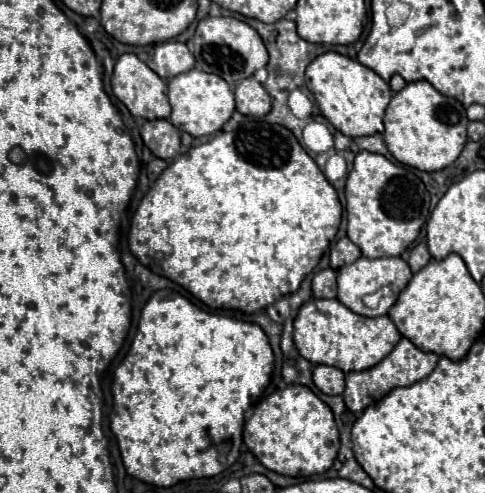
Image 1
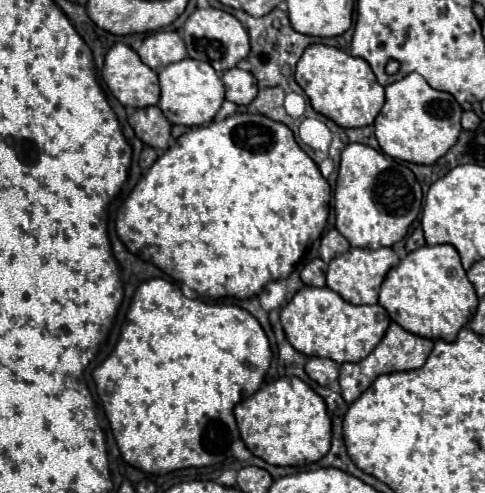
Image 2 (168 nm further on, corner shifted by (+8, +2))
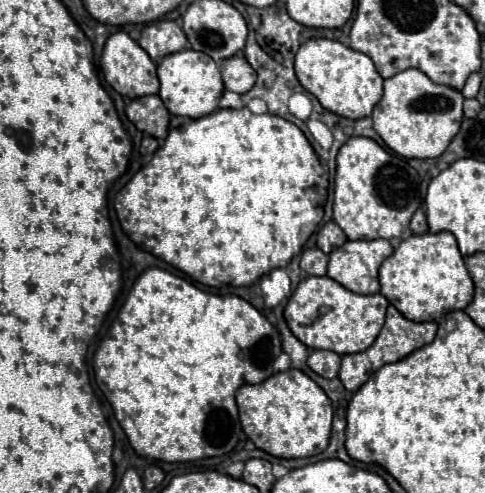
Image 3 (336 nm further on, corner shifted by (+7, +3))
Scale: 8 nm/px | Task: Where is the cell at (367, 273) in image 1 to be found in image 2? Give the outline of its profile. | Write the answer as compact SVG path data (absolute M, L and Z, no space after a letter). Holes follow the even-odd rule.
M350 248L348 252L336 256L326 272L326 286L340 294L346 302L364 306L364 304L378 304L378 292L386 278L386 274L400 264L398 254L392 248L378 248L378 250L366 250L366 248Z

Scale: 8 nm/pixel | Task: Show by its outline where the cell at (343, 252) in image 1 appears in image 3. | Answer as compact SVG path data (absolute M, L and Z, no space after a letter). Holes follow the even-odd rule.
M335 221L325 223L317 233L317 247L323 253L331 253L333 249L341 247L345 241L347 241L347 237L345 237L345 233L341 231L341 227Z

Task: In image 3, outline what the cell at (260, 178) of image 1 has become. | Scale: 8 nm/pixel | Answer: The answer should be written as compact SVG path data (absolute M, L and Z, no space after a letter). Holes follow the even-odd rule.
M247 107L219 109L211 115L205 115L205 117L199 117L195 121L191 121L187 127L171 129L163 147L157 149L153 159L147 165L143 165L133 175L133 179L116 195L114 206L123 231L129 233L129 237L135 243L143 243L141 247L151 251L155 257L167 261L169 265L177 267L179 271L187 273L191 279L195 279L203 285L209 285L209 287L221 287L221 285L241 287L241 285L257 283L265 273L269 273L269 269L285 267L291 261L291 257L301 249L301 245L305 245L305 241L317 229L317 223L323 217L323 203L325 203L325 197L327 197L327 185L329 185L329 179L327 179L323 167L319 165L311 143L307 141L307 137L303 135L303 131L295 123L291 123L291 121L279 117L279 115L271 115L271 113L255 115Z

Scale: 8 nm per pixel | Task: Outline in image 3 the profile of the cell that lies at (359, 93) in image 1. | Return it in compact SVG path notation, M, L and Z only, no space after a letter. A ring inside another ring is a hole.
M325 37L309 39L295 55L295 73L299 83L315 95L327 111L347 119L369 117L383 95L383 77L377 73L375 63L365 53L351 49L341 41Z

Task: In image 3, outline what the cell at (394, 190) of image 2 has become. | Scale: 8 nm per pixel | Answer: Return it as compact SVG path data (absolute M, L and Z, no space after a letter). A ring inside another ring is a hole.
M351 137L337 153L337 175L335 175L335 195L333 195L333 219L345 231L347 239L399 239L409 227L409 221L417 207L421 205L419 175L417 171L399 155L389 153L379 143L369 137Z

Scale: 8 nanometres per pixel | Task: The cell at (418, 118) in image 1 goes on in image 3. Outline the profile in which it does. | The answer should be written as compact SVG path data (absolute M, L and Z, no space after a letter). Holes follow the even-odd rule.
M405 69L389 79L383 85L385 93L375 105L371 119L375 131L381 135L385 145L397 155L407 159L429 159L439 157L449 141L457 135L463 119L463 95L461 91L433 83L419 69Z

